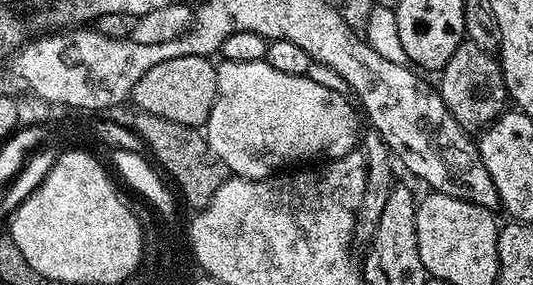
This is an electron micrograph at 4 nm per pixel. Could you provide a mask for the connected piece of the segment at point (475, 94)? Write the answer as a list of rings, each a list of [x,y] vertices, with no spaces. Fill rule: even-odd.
[[[464,42],[453,50],[453,58],[445,62],[445,66],[438,73],[439,84],[437,91],[439,97],[445,102],[449,114],[460,124],[468,134],[478,134],[502,116],[509,104],[503,69],[499,61],[490,52],[481,46]]]

